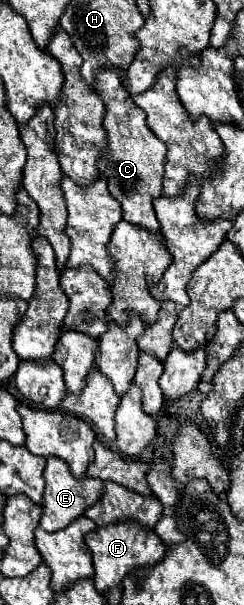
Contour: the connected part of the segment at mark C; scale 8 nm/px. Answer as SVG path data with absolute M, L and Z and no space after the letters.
M99 67L95 71L95 91L105 103L103 129L107 133L107 149L99 157L99 173L107 179L109 193L121 203L123 219L129 223L139 223L149 231L159 233L159 223L153 209L153 199L161 195L163 165L165 165L165 145L147 127L145 111L137 107L131 95L123 87L125 71L117 67Z

